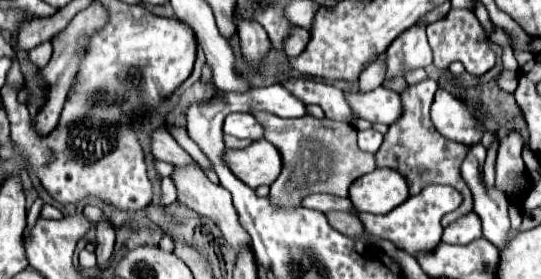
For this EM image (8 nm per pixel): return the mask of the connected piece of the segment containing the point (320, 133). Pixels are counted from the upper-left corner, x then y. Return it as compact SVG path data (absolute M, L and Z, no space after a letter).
M254 113L254 117L264 127L264 139L278 147L284 157L284 167L270 185L270 197L274 203L300 205L300 199L310 193L348 197L350 183L374 169L374 155L358 149L356 129L350 123L344 125L310 115L300 119L282 119L270 113Z

